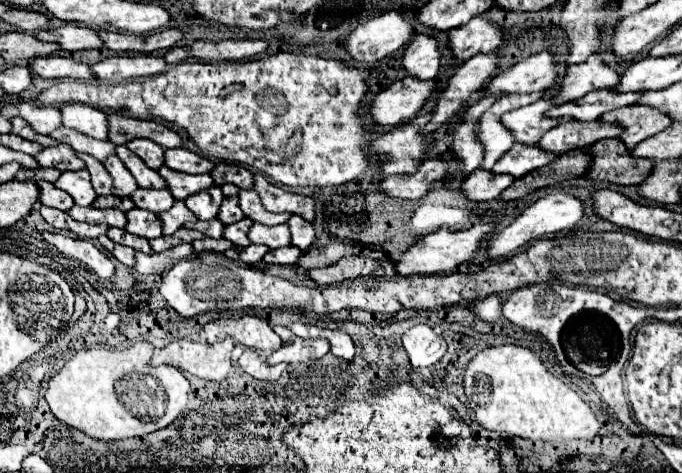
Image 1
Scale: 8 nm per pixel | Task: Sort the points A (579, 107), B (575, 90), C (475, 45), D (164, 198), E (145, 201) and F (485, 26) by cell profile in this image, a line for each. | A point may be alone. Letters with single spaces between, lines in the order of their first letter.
A
B
C F
D E

